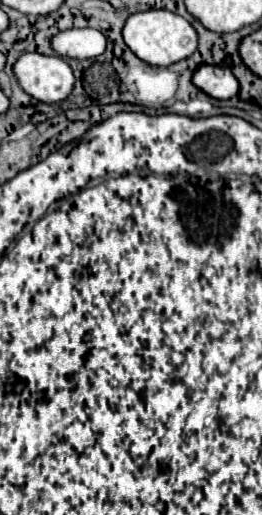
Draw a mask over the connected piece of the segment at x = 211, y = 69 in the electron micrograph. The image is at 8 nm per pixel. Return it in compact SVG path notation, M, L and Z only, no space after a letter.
M201 65L193 75L193 83L201 91L205 91L207 95L211 95L213 99L219 99L219 101L239 95L239 81L231 73L229 67Z

